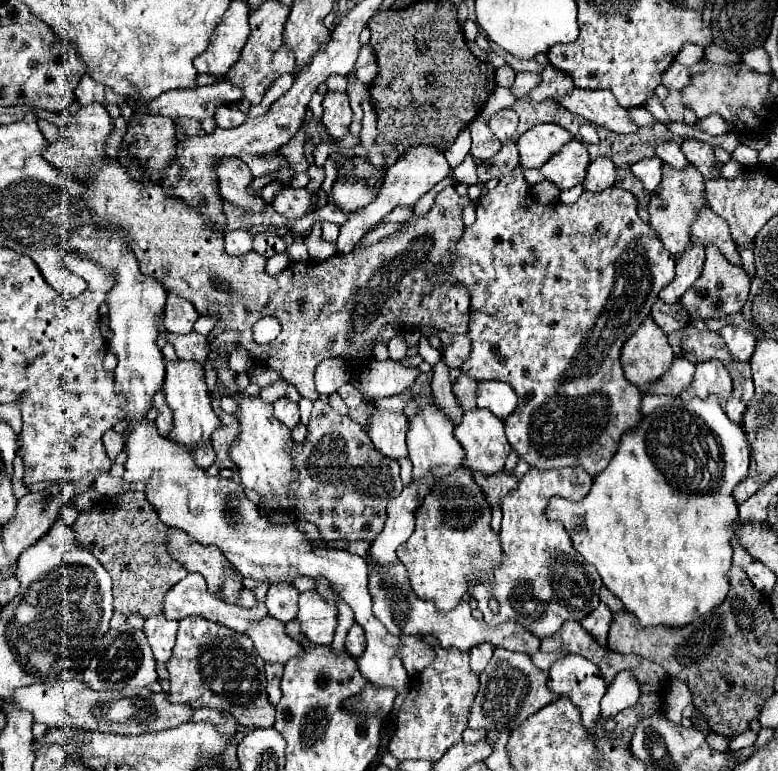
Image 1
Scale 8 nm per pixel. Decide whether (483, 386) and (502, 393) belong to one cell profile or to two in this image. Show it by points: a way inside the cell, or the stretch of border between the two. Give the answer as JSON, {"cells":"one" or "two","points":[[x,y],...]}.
{"cells":"one","points":[[493,388]]}

